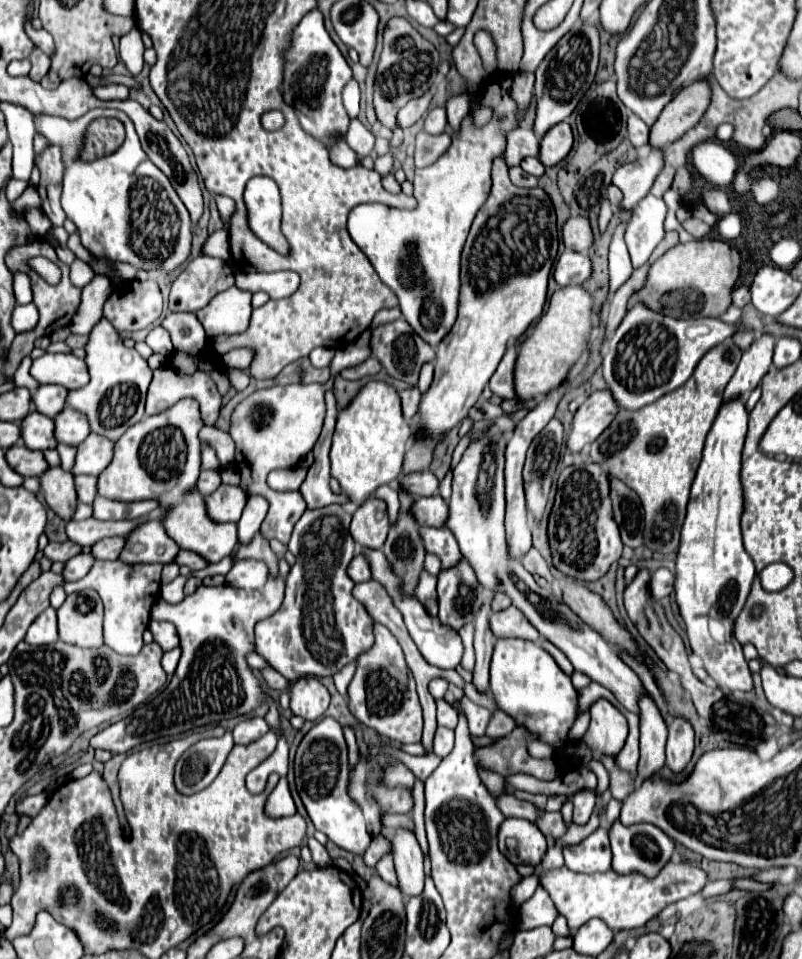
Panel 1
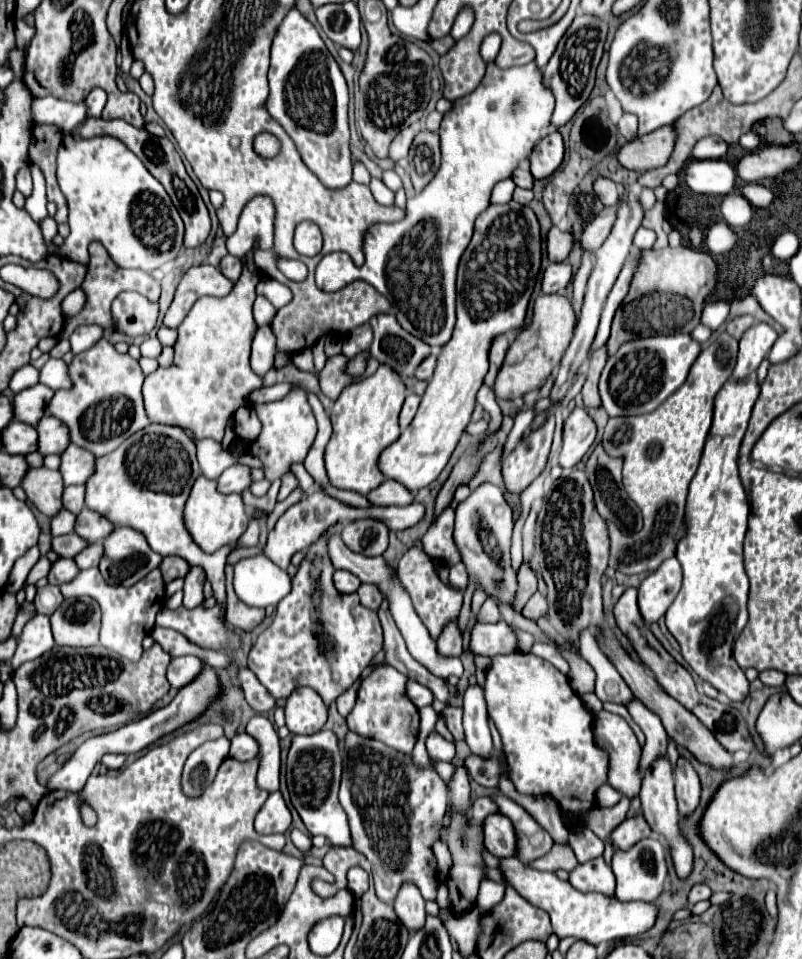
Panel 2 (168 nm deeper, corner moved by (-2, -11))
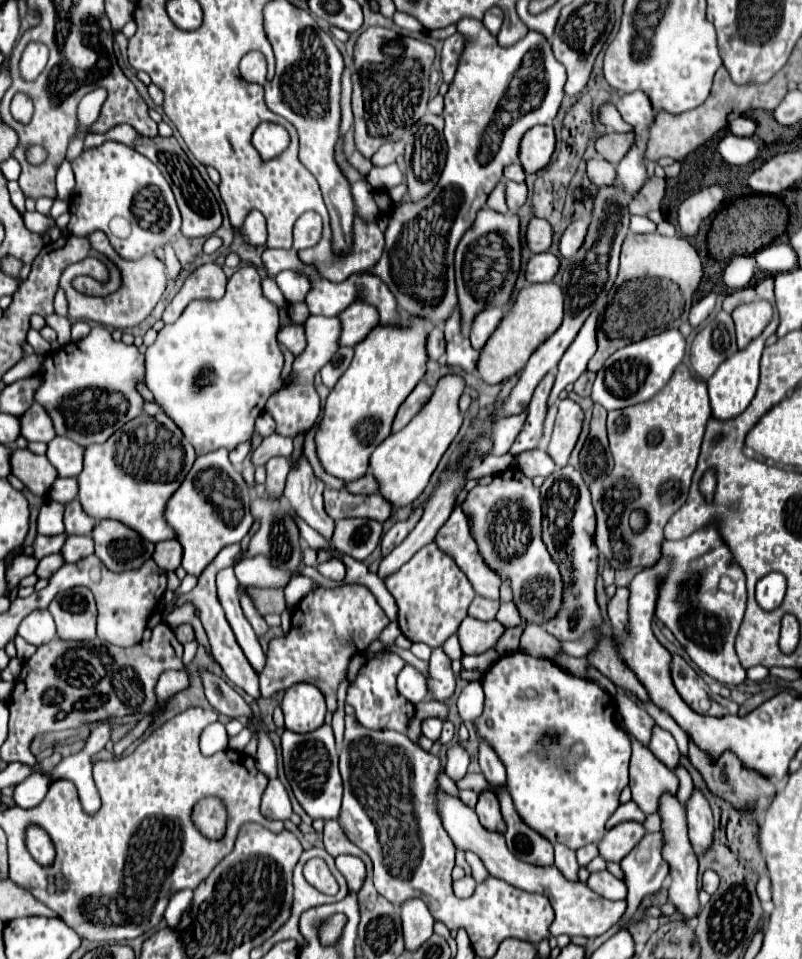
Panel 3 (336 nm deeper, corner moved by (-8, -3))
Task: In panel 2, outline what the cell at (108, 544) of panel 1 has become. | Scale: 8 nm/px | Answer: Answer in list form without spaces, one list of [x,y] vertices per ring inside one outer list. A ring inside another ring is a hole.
[[[90,544],[90,546],[84,548],[80,554],[74,556],[74,562],[76,562],[76,566],[82,568],[82,570],[84,570],[84,568],[98,566],[98,562],[100,562],[100,558],[102,558],[102,552],[104,552],[102,544]]]

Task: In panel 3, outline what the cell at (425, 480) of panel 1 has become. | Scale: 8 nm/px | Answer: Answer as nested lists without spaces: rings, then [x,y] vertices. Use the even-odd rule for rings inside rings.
[[[372,474],[362,476],[362,480],[350,482],[346,488],[350,492],[354,492],[354,494],[378,494],[380,492],[380,484],[378,484],[378,480]]]

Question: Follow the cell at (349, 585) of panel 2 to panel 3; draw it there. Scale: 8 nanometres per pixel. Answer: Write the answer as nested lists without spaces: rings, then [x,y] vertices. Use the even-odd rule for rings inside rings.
[[[328,560],[328,562],[320,564],[318,570],[322,572],[322,576],[326,576],[330,580],[344,580],[346,578],[346,566],[340,560]]]

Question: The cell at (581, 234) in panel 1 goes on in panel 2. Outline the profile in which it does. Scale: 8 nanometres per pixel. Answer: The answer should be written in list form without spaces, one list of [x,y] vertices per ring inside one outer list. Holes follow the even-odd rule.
[[[552,226],[552,230],[546,236],[546,256],[550,262],[564,262],[570,248],[574,246],[574,240],[568,232],[558,230],[556,226]]]

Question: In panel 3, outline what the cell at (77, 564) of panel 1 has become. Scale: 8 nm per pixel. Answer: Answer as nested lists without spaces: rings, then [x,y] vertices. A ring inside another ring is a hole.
[[[50,554],[50,556],[44,556],[42,560],[40,560],[40,564],[38,564],[38,576],[40,578],[50,578],[58,568],[62,568],[64,566],[64,558],[62,558],[62,554]]]

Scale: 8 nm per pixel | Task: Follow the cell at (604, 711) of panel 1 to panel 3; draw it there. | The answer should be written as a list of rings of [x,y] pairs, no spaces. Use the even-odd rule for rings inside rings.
[[[618,718],[618,726],[628,734],[632,742],[632,760],[630,760],[630,790],[632,800],[640,806],[644,814],[652,814],[658,810],[658,798],[662,792],[670,790],[676,794],[678,778],[670,768],[664,768],[664,764],[658,762],[658,758],[650,752],[648,746],[638,742]]]

